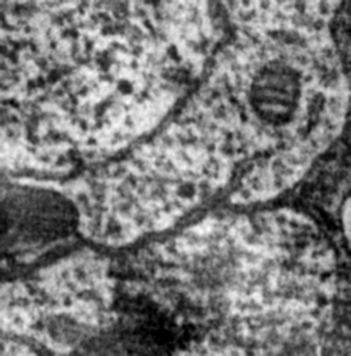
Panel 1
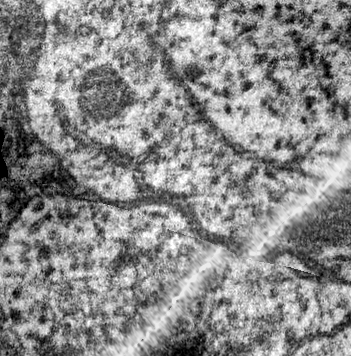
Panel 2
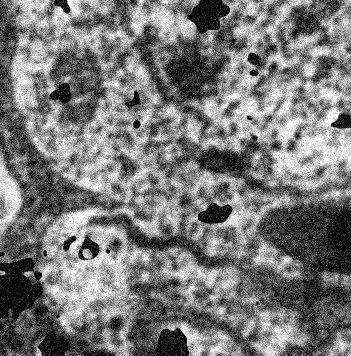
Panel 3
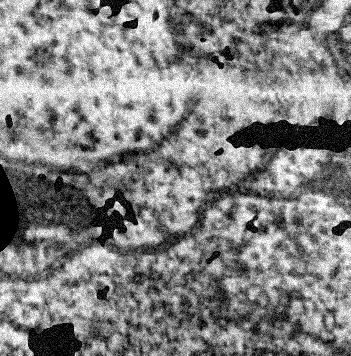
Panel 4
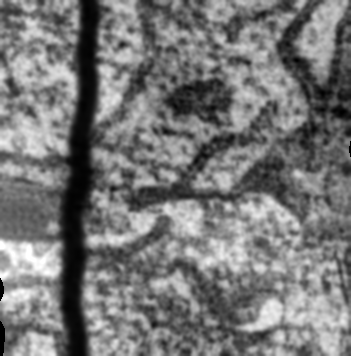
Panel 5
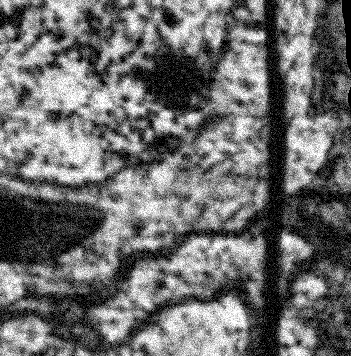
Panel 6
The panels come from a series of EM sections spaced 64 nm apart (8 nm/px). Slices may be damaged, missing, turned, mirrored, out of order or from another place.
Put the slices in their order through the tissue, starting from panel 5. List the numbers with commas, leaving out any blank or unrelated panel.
5, 4, 2, 1, 3, 6

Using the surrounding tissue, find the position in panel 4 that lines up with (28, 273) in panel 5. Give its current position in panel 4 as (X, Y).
(8, 270)

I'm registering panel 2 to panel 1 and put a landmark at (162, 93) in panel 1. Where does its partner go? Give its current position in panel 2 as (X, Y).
(209, 92)

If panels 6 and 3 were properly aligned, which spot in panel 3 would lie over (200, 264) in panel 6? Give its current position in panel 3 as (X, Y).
(179, 275)

